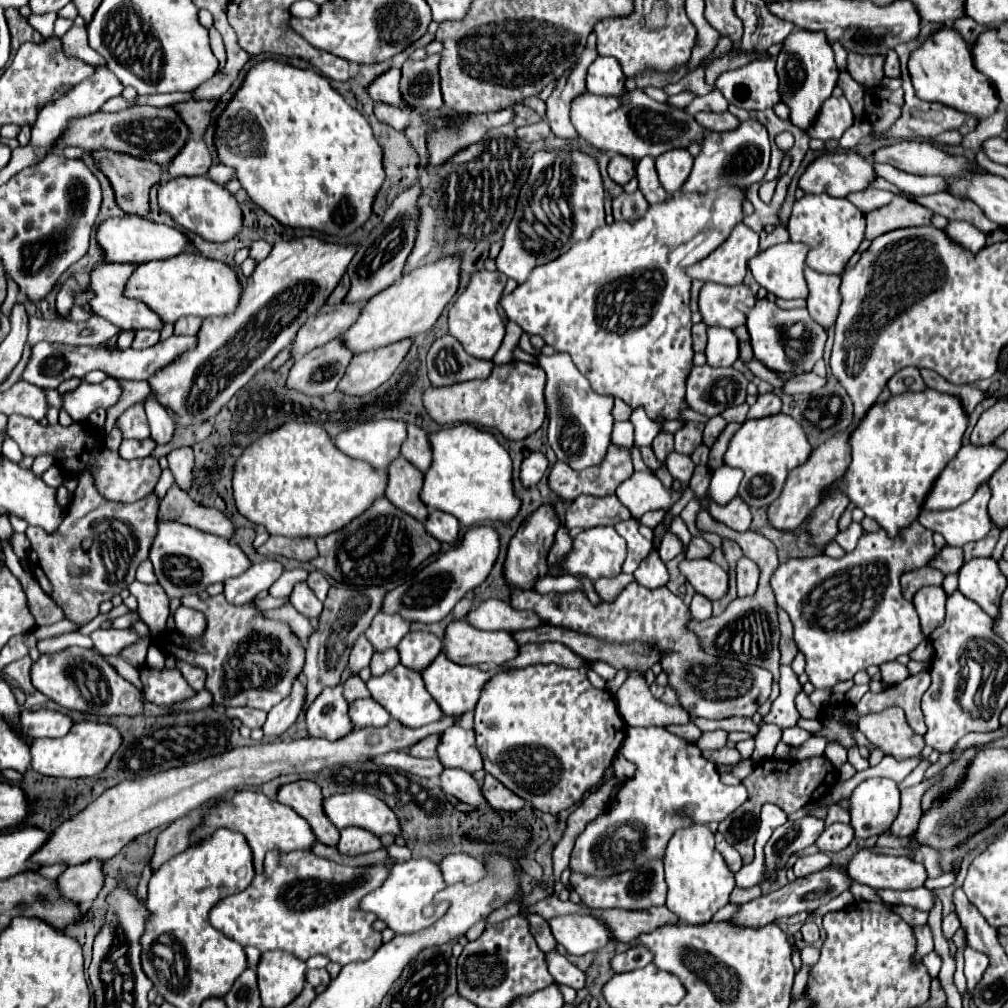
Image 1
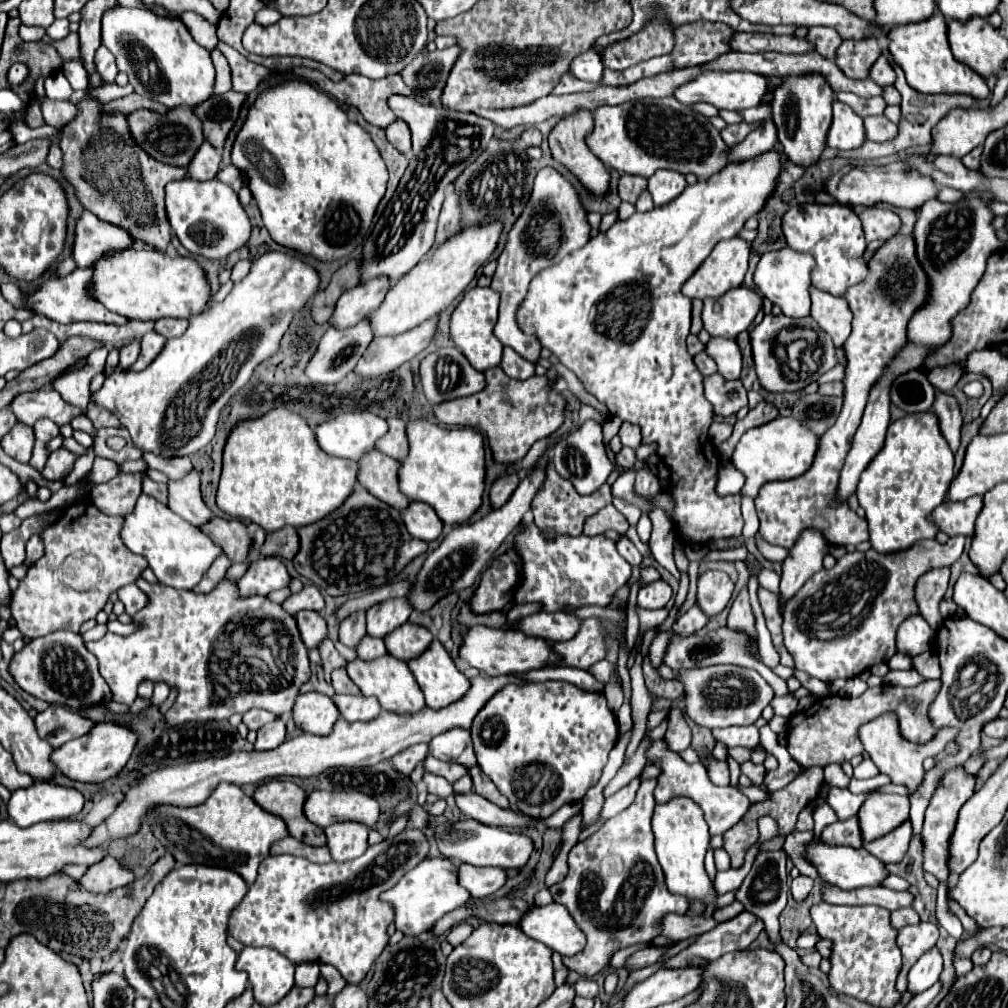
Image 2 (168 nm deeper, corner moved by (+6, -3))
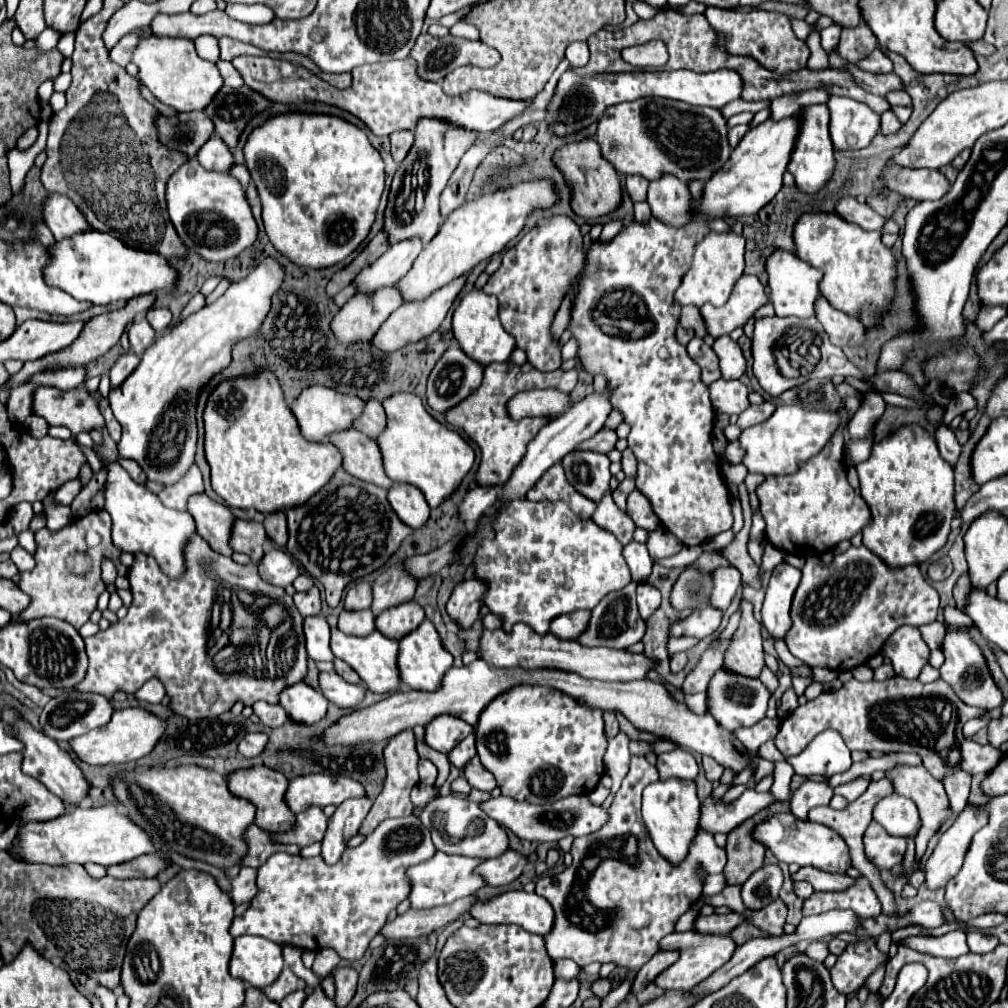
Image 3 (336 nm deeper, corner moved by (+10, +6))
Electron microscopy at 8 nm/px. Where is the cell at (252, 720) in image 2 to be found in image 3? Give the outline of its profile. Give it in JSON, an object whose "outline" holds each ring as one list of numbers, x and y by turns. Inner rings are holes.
{"outline":[[258,701,254,705,254,713,268,727,280,727,280,725,284,725,288,721,288,715,286,715,286,711,280,705,270,705,266,701]]}

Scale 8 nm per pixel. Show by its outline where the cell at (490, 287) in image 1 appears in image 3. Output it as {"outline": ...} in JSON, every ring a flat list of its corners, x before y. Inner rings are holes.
{"outline":[[472,289,470,293,466,293,460,299,460,305,454,311,452,317,452,331,454,337,460,345,460,349,474,361,482,363,482,365,490,365,490,363,504,363,510,359,512,351,516,349,514,337,510,333,504,331,500,319,498,319,498,299,486,295,480,289]]}

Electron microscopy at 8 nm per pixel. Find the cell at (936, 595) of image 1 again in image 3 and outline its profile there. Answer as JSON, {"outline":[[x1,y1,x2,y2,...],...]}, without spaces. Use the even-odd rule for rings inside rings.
{"outline":[[910,625,896,629,882,647,882,653,892,661,896,675,906,679,918,679,930,657,930,649,924,645,920,631]]}

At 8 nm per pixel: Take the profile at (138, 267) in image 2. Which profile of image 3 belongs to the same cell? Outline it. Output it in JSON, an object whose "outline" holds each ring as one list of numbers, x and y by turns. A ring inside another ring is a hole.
{"outline":[[92,229,56,241,48,253,50,265,46,265,42,271,46,285,58,287,74,299,94,305,106,305,118,299,128,301,138,295,158,293,160,289,170,289,176,283,176,271,162,255,128,249,122,245,122,241]]}

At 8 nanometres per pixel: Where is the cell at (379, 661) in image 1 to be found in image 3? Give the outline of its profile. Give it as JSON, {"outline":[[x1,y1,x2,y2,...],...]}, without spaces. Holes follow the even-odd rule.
{"outline":[[342,609,342,613,338,615,338,629,354,637,366,637,376,629,374,615,370,609,362,609,362,611]]}

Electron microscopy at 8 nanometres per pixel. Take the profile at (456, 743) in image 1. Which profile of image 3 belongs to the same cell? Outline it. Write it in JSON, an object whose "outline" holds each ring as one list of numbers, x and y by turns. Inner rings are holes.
{"outline":[[438,715,424,727,426,743,440,753,450,753,470,733,472,727,454,715]]}

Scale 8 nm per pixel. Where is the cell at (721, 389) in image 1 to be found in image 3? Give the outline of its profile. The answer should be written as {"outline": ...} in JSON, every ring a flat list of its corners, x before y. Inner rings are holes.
{"outline":[[724,379,714,381,710,385,710,399,716,413,740,415,744,409,750,407,748,389,740,381,724,381]]}

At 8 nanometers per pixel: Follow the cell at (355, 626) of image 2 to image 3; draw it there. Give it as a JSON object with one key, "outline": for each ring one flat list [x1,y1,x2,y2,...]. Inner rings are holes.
{"outline":[[356,581,344,597,346,609,366,609,372,605,372,585,368,581]]}

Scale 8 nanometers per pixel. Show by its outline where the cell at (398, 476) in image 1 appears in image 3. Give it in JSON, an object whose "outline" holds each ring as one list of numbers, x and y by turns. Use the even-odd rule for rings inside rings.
{"outline":[[354,427,332,433,328,439,342,453,342,469,346,473,388,489,392,481,382,467,382,455,374,439,358,433]]}

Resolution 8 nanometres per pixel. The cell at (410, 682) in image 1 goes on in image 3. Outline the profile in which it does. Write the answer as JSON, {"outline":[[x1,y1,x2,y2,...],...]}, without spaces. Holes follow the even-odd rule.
{"outline":[[338,627,332,629,332,653,348,661,348,665,360,675,360,679,366,683,366,687,374,693,388,693,400,687,398,667,396,667,396,655,398,655,398,641,384,637,380,631,374,631,366,637,352,637,344,635]]}

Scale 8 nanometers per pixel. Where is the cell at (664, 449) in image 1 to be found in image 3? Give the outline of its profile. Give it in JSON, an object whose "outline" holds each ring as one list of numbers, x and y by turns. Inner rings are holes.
{"outline":[[632,491,628,497,628,507,626,507,628,517,636,523,636,527,646,529,646,531,654,531,660,527,658,517,654,517,654,511,650,509,650,503,646,501,646,497,638,491]]}

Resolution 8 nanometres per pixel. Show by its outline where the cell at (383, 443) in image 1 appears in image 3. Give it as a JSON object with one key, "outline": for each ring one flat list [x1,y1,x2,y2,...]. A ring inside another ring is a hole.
{"outline":[[312,385,302,389,302,393,298,395,296,403,290,407,290,411,294,413,300,433,310,439,310,441,326,441,326,437,334,431,342,431,352,427,354,417,358,417,358,413,362,413,362,405,364,401,358,397,350,397,350,395,342,395,334,389,322,387,322,385]]}

